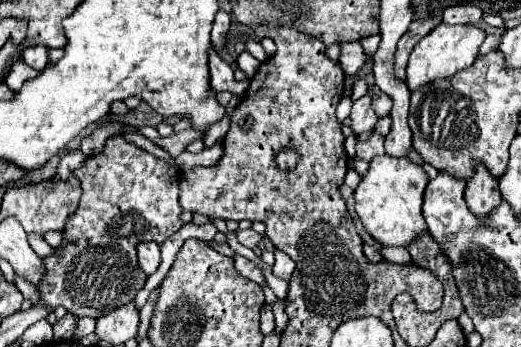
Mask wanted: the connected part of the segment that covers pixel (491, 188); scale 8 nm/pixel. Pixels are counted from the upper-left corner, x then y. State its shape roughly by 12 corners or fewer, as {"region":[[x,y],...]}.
{"region":[[477,164],[465,200],[485,218],[501,202],[499,178]]}

